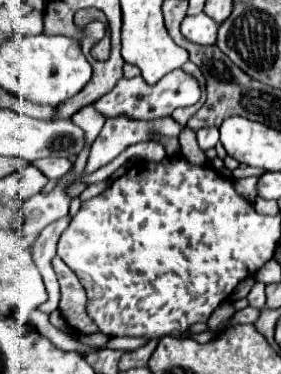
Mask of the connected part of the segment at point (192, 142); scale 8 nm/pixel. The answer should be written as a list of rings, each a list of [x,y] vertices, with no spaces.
[[[186,129],[184,137],[178,137],[178,141],[180,141],[180,147],[182,147],[184,159],[188,159],[194,165],[210,165],[208,157],[204,155],[204,151],[196,143],[196,133],[192,129]]]

